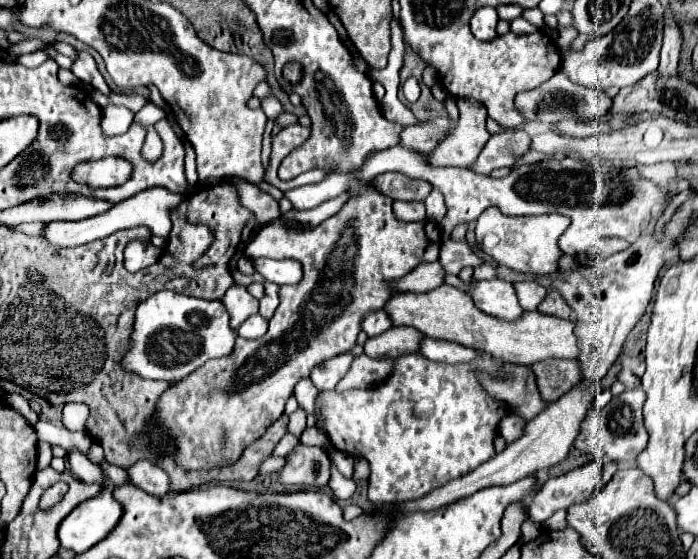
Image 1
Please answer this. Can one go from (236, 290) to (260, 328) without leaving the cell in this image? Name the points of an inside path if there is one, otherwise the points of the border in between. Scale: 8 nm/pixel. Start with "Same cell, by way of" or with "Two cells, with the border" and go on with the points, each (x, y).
Two cells, with the border (237, 329), (239, 329), (239, 326), (245, 320), (247, 320), (249, 316), (252, 316), (254, 313), (257, 313), (258, 311)

